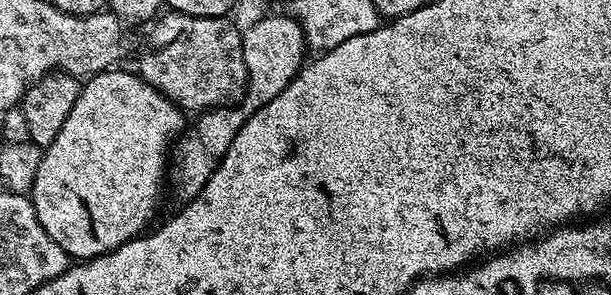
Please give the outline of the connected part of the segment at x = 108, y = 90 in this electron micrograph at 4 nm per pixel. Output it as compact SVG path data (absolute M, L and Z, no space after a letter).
M110 70L99 72L95 76L88 77L82 83L79 98L75 98L75 106L71 114L67 114L67 122L59 130L55 142L51 142L48 148L44 149L41 161L37 167L37 173L33 178L31 189L31 199L34 204L35 214L38 215L39 222L42 223L43 230L51 236L52 241L66 251L66 254L74 261L94 260L97 256L107 254L119 246L123 246L128 240L135 240L150 227L149 219L152 218L157 206L157 198L161 190L161 178L163 176L163 156L168 155L170 142L173 137L186 125L186 113L178 105L169 100L162 92L151 87L145 80L141 79L136 71L117 72Z

